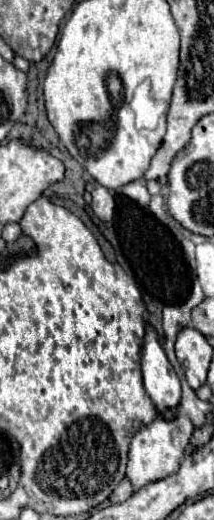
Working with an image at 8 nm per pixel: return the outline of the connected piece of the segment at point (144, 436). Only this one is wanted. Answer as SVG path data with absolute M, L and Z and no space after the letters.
M159 414L151 424L143 426L131 440L129 446L129 464L127 464L127 478L131 480L133 488L139 490L145 484L159 480L167 474L177 472L183 456L185 456L185 448L189 444L189 438L193 434L193 424L187 416L175 414L173 418L165 418L163 414Z

